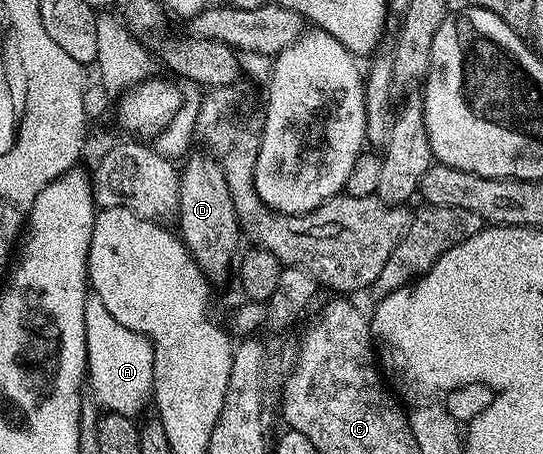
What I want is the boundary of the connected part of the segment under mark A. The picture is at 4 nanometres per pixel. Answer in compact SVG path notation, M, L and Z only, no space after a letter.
M92 292L85 295L85 343L87 344L87 382L93 385L92 397L102 411L111 414L127 414L137 416L150 401L153 393L153 344L141 334L131 332L131 328L123 328L115 320L115 316L107 308L103 308L103 300Z

